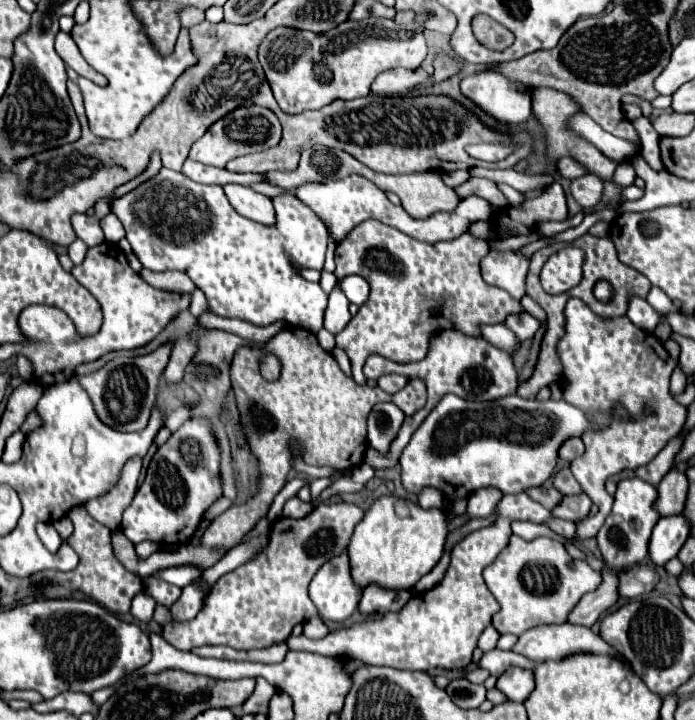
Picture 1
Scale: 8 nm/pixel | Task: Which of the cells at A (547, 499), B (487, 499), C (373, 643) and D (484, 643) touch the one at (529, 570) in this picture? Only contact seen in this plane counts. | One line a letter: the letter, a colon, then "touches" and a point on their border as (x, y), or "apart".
A: apart
B: apart
C: touches (487, 584)
D: touches (495, 629)

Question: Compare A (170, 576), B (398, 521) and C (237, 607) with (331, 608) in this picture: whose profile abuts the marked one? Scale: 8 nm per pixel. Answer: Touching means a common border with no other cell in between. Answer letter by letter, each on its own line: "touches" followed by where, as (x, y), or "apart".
A: apart
B: touches (350, 572)
C: touches (314, 575)

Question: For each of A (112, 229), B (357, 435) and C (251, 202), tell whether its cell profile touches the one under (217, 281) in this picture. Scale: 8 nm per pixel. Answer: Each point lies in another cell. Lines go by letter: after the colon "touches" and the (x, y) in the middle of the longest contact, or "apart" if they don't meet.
A: touches (119, 221)
B: touches (303, 329)
C: touches (248, 217)

